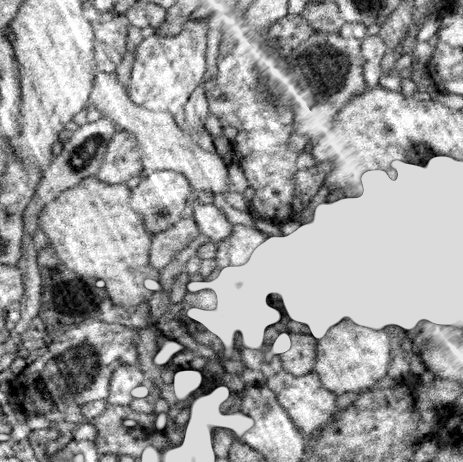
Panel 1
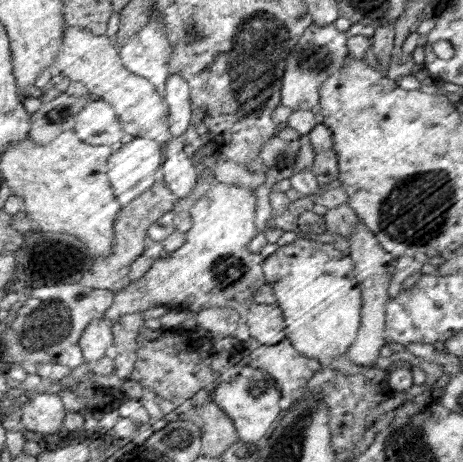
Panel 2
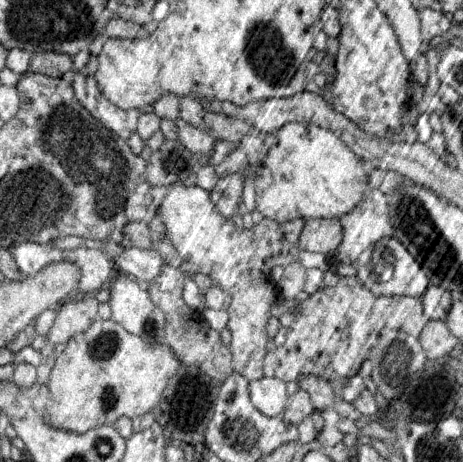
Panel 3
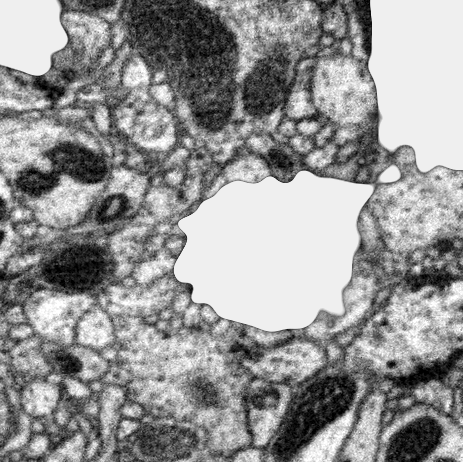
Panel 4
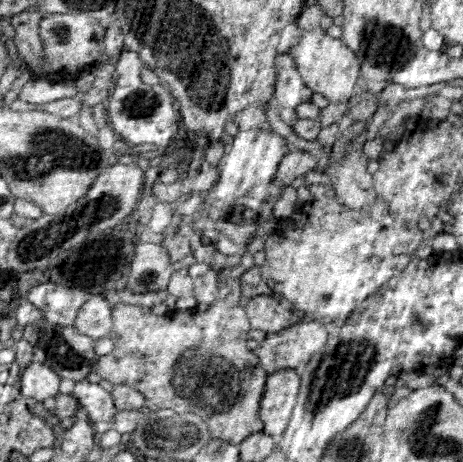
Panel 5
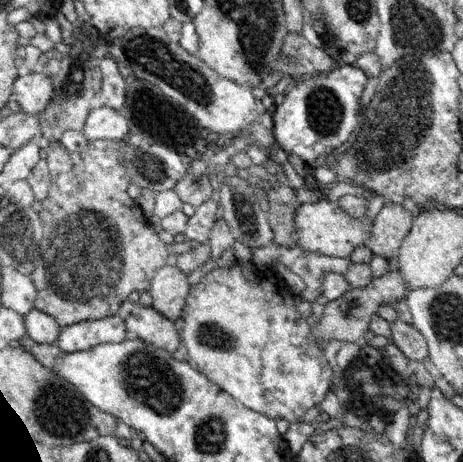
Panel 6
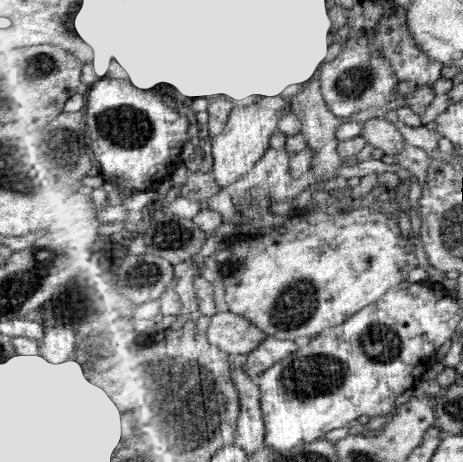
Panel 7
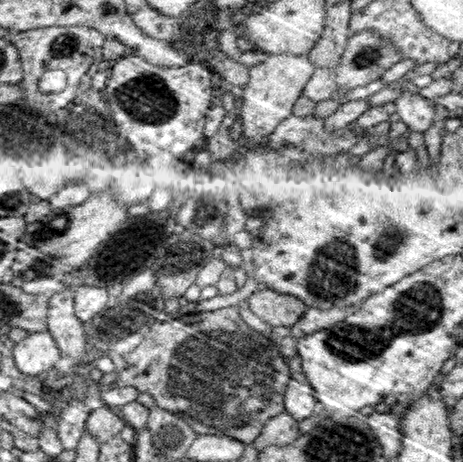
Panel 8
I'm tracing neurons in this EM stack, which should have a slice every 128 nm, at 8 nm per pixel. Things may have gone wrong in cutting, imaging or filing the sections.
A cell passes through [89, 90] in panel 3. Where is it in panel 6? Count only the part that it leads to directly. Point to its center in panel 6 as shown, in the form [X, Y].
[392, 225]

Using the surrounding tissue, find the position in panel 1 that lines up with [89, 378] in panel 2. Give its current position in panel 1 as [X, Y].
[119, 414]

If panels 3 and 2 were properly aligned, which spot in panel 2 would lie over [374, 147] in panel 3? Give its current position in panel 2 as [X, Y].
[367, 337]

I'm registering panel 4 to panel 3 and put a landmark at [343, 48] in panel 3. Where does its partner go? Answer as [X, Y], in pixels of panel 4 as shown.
[447, 287]

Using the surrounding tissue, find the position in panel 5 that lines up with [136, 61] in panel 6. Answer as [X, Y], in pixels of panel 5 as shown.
[39, 265]

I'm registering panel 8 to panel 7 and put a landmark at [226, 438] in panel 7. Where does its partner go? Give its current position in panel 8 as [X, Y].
[270, 412]

